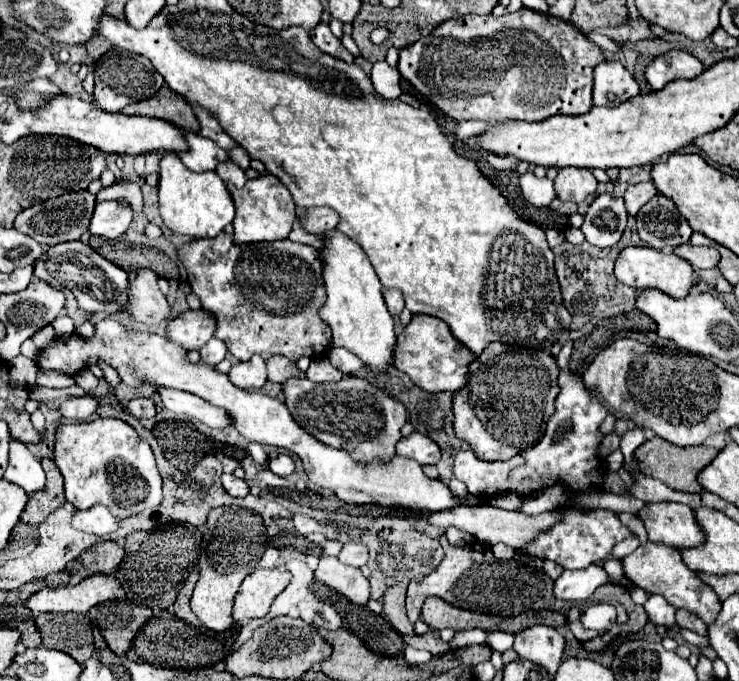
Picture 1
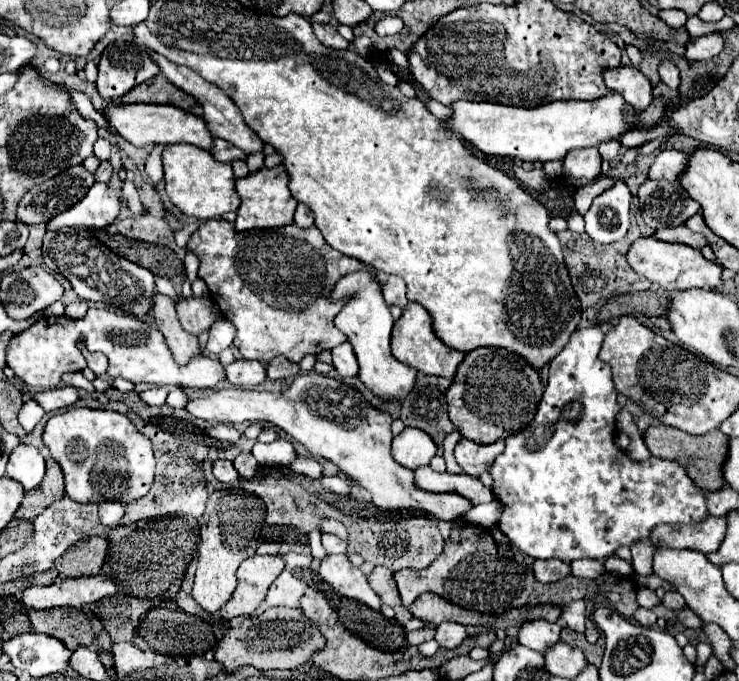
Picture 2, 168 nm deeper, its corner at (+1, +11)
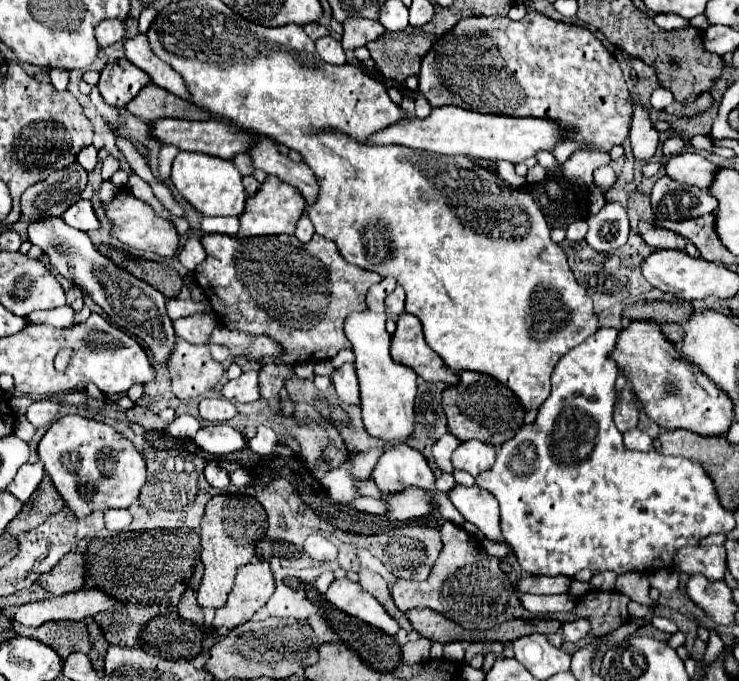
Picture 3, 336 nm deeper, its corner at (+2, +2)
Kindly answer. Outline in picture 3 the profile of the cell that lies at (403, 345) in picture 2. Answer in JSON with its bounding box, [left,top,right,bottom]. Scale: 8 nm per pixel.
[391,314,459,386]

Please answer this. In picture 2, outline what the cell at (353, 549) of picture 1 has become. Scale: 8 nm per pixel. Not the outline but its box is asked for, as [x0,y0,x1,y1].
[322,533,348,553]

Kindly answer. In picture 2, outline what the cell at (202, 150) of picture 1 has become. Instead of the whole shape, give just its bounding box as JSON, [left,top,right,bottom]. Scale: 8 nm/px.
[210,139,246,163]

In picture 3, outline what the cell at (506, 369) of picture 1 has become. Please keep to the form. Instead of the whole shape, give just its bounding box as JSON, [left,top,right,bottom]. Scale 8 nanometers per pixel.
[443,372,525,446]

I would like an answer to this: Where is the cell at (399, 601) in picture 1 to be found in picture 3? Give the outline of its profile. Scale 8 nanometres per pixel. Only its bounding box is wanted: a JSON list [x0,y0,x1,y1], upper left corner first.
[359,570,413,632]

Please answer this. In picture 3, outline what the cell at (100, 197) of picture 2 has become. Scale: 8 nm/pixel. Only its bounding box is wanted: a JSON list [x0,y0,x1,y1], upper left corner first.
[61,200,101,232]

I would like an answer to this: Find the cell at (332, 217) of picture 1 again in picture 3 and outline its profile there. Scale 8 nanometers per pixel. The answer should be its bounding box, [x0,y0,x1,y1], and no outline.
[295,214,315,242]

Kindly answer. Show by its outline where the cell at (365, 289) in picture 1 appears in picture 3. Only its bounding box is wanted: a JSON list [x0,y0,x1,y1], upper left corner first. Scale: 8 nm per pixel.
[345,312,417,444]

